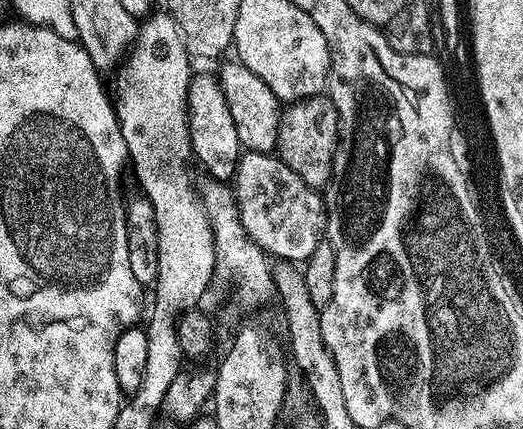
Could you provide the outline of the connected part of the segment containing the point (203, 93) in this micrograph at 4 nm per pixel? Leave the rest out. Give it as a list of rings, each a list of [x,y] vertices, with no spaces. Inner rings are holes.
[[[194,74],[189,80],[189,132],[193,157],[198,164],[205,166],[205,171],[213,179],[232,180],[237,163],[243,154],[239,133],[235,133],[235,121],[231,109],[227,109],[227,99],[223,97],[220,78],[213,75]]]

